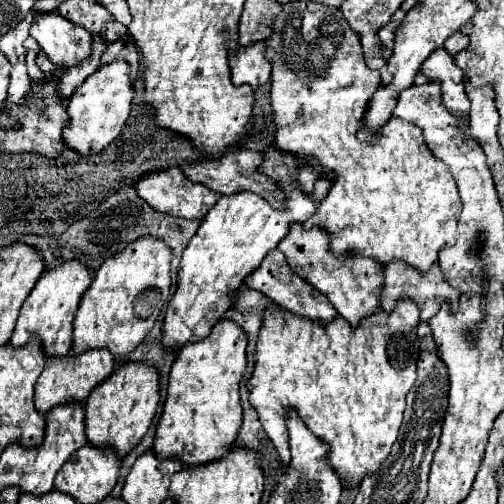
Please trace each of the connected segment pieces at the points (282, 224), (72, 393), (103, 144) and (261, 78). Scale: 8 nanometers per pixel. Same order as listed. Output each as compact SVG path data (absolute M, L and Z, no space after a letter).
M269 146L265 162L261 166L269 178L273 178L289 196L285 210L273 210L269 202L251 192L239 192L233 196L221 196L221 200L209 210L203 218L197 236L187 244L181 264L179 264L179 284L165 310L163 320L163 344L169 352L177 352L189 342L199 342L209 336L213 326L225 316L233 304L233 292L243 286L243 280L289 232L291 222L305 222L315 212L315 204L331 188L331 180L317 180L315 192L305 194L297 184L297 166L299 160L285 152L279 152L275 146Z
M89 350L81 356L63 356L63 358L49 358L45 364L45 370L41 372L37 384L35 384L35 408L47 418L47 412L59 404L71 404L71 402L85 402L93 388L97 388L109 374L113 374L113 356L109 350Z
M115 60L113 64L107 64L97 72L93 72L69 98L67 104L69 126L63 128L63 142L67 144L67 148L75 150L79 156L103 152L121 134L121 128L129 118L133 94L135 92L129 80L127 62Z
M255 42L249 48L237 48L231 56L231 82L235 86L249 84L261 88L271 78L271 64L265 58L265 44Z

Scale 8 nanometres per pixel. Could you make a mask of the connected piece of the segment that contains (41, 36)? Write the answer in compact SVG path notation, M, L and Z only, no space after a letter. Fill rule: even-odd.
M57 12L37 16L31 26L31 36L39 42L47 58L61 68L77 66L93 52L93 38L89 36L89 32L85 32L85 28L81 26L69 24L69 20L65 20Z

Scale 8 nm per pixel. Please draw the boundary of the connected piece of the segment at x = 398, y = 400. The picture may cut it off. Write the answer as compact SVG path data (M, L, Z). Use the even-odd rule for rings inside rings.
M401 298L391 312L377 310L371 316L359 320L353 328L345 318L335 316L329 322L295 316L287 310L265 312L255 348L255 368L247 382L249 402L259 412L259 420L271 438L275 450L281 456L283 466L289 462L285 414L295 408L307 428L331 446L329 464L353 490L363 476L373 474L379 464L389 456L393 442L403 420L405 398L415 384L415 364L419 356L419 342L415 328L419 324L419 308L413 300Z

